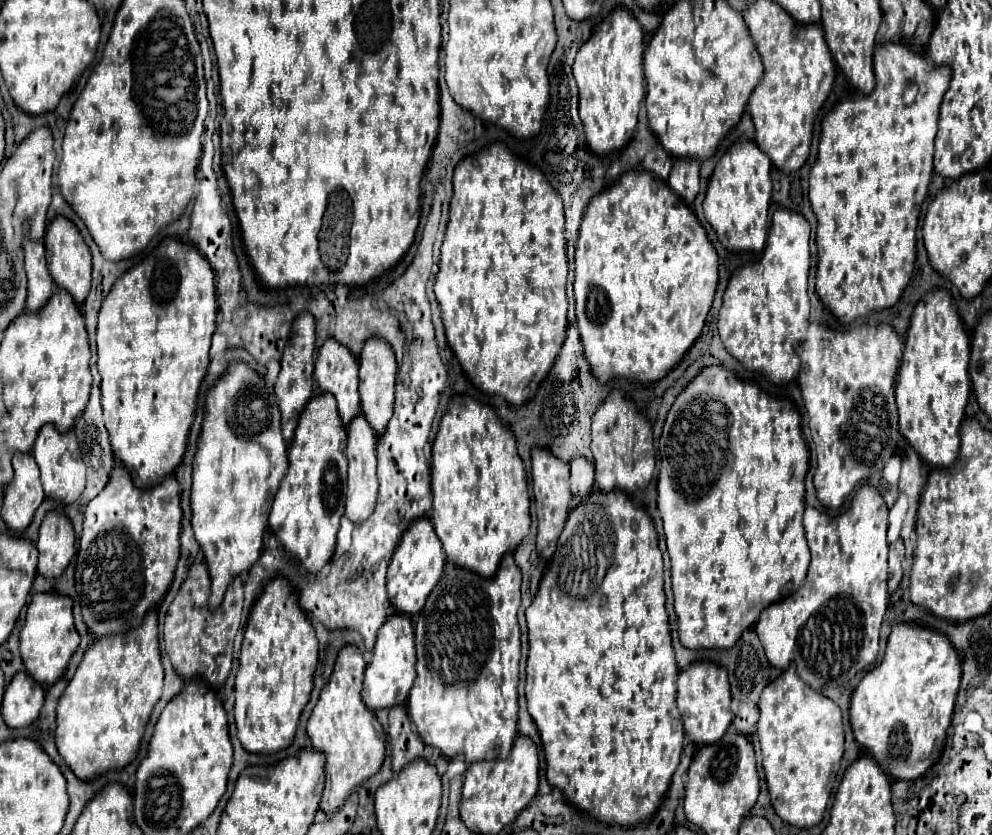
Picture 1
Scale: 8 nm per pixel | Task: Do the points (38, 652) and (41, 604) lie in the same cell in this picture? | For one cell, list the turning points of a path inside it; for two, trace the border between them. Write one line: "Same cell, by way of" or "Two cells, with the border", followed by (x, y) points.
Same cell, by way of (34, 631)

